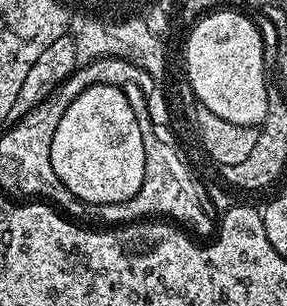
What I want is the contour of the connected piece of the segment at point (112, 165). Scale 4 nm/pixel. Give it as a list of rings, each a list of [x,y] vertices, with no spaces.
[[[113,83],[87,87],[87,91],[83,91],[77,96],[71,103],[71,107],[67,107],[67,111],[63,111],[63,115],[58,117],[49,148],[49,158],[51,159],[51,167],[55,167],[55,175],[59,175],[63,187],[67,187],[67,191],[71,191],[71,195],[96,205],[123,203],[127,199],[131,199],[131,195],[135,195],[135,191],[139,191],[139,187],[143,187],[145,182],[145,148],[143,147],[143,135],[139,132],[139,119],[135,119],[135,111],[131,111],[131,103],[127,103],[127,95],[123,95],[123,91]]]

